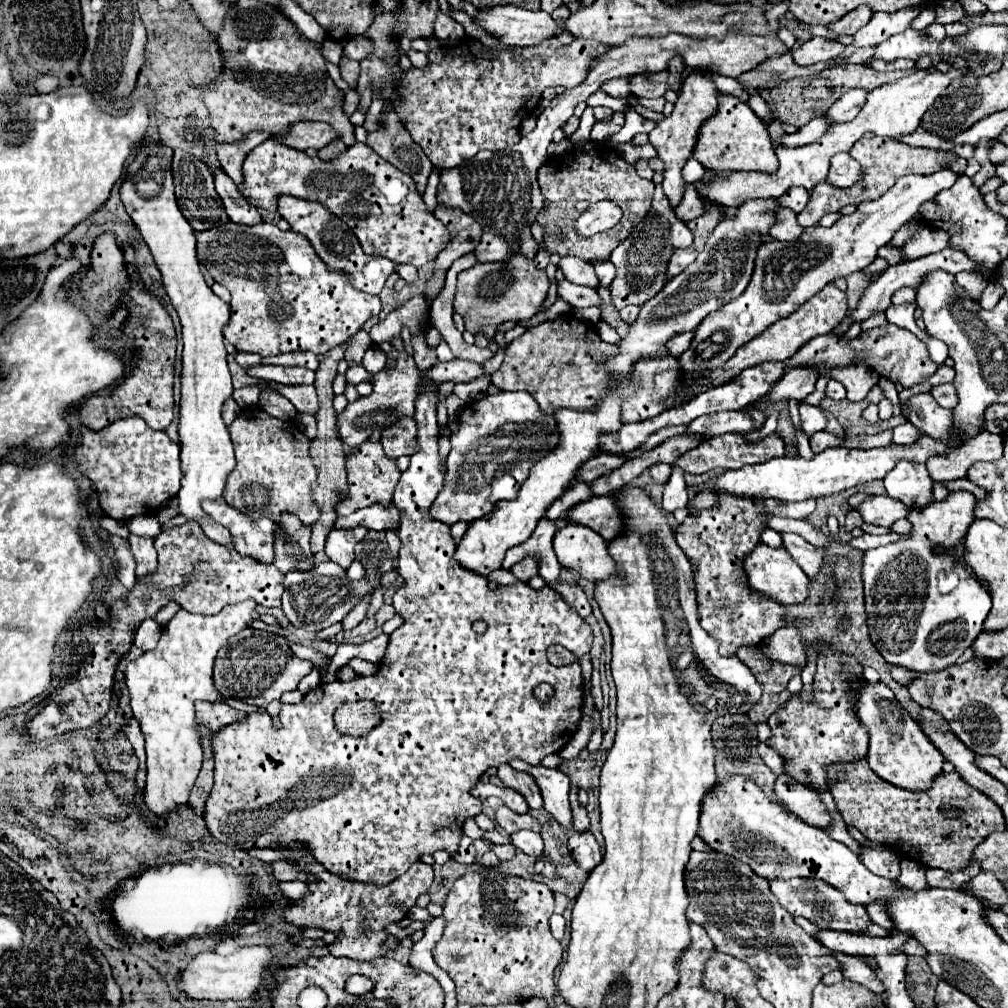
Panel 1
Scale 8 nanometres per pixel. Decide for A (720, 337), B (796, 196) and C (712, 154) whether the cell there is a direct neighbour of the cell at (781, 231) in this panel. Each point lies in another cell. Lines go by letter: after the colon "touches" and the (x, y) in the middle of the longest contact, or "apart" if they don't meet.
A: touches (791, 240)
B: touches (789, 208)
C: apart

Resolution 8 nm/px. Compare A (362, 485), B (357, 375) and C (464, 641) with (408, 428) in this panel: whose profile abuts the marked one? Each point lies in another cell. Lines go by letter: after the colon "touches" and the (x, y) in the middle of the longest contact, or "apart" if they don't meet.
A: touches (385, 453)
B: apart
C: touches (415, 436)

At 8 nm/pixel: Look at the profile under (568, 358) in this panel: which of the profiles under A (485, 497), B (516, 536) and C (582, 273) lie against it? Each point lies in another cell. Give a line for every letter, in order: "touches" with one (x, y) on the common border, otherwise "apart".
A: touches (532, 397)
B: touches (585, 410)
C: apart

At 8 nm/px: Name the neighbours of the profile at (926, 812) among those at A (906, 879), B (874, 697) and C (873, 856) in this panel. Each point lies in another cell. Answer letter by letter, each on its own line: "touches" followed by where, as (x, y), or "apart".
A: touches (914, 861)
B: touches (897, 785)
C: touches (894, 853)

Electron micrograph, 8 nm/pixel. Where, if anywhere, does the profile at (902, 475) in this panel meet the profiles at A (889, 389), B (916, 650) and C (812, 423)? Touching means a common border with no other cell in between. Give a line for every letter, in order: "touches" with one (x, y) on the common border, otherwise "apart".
A: apart
B: touches (924, 506)
C: apart

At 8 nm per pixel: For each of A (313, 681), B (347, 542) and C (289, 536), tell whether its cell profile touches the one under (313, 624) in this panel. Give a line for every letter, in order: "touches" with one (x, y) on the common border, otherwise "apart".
A: apart
B: touches (338, 564)
C: touches (300, 569)

